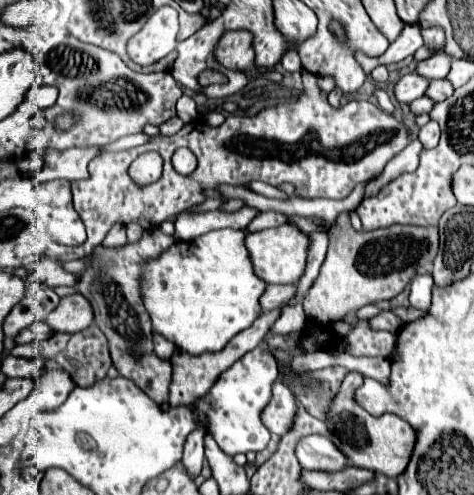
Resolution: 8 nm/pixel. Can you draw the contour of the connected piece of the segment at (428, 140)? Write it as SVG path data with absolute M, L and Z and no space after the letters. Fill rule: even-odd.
M429 121L425 127L421 127L419 141L423 143L425 149L437 147L437 143L439 143L439 125L437 125L437 121Z

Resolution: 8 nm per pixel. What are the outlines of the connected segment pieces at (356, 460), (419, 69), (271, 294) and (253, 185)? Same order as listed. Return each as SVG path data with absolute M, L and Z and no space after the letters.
M351 371L343 379L343 383L327 411L325 425L331 431L331 441L337 445L337 449L341 449L341 453L345 453L345 457L349 459L351 465L369 469L373 473L383 473L387 477L397 477L405 471L409 457L413 453L415 431L411 425L407 425L407 421L399 419L393 413L373 417L365 409L361 409L355 403L355 389L359 387L361 381L363 381L363 375L355 373L355 371Z
M437 53L429 59L423 59L417 63L415 67L415 73L425 77L425 79L445 79L447 77L447 71L449 71L449 63L451 63L451 57L445 55L445 53Z
M267 285L265 293L261 295L261 309L271 311L279 305L289 303L289 299L295 295L295 285Z
M252 181L247 185L247 188L269 198L288 199L287 195L285 195L285 193L283 193L279 188L270 186L261 181Z

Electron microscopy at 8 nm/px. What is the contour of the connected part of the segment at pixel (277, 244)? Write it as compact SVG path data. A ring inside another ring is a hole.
M281 225L257 233L247 233L245 245L249 249L249 259L253 261L253 271L267 284L296 283L305 271L309 237L307 233L297 231L297 227L293 225Z

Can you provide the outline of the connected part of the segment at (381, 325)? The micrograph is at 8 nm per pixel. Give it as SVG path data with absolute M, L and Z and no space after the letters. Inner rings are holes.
M385 309L385 311L381 311L379 315L371 317L369 323L371 323L375 329L389 329L389 331L393 331L393 333L399 333L399 329L403 327L403 321L401 321L393 311L389 311L389 309Z

